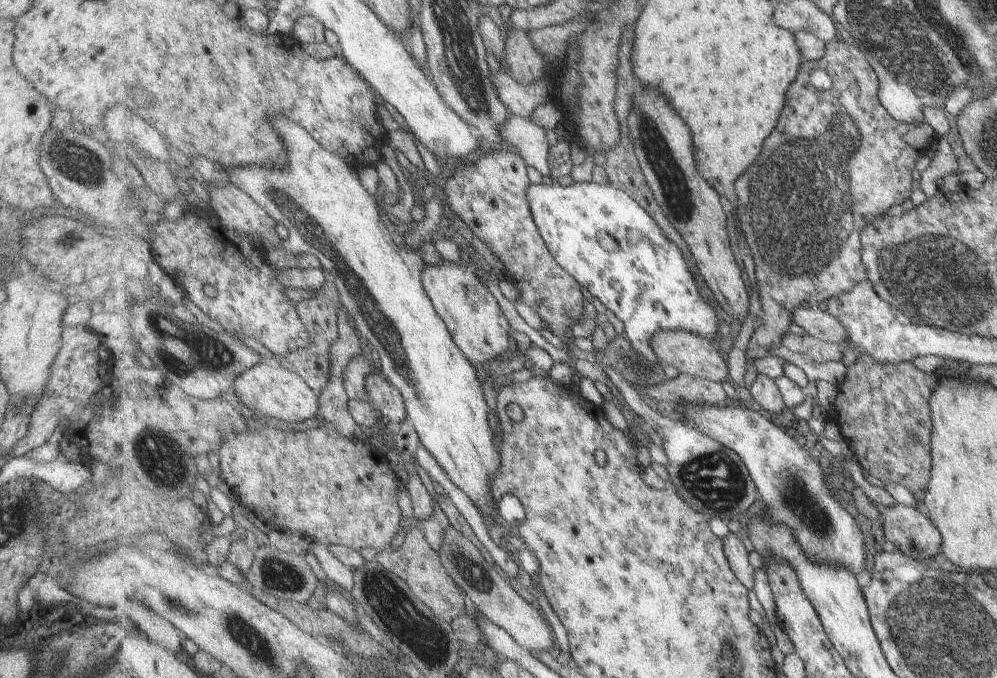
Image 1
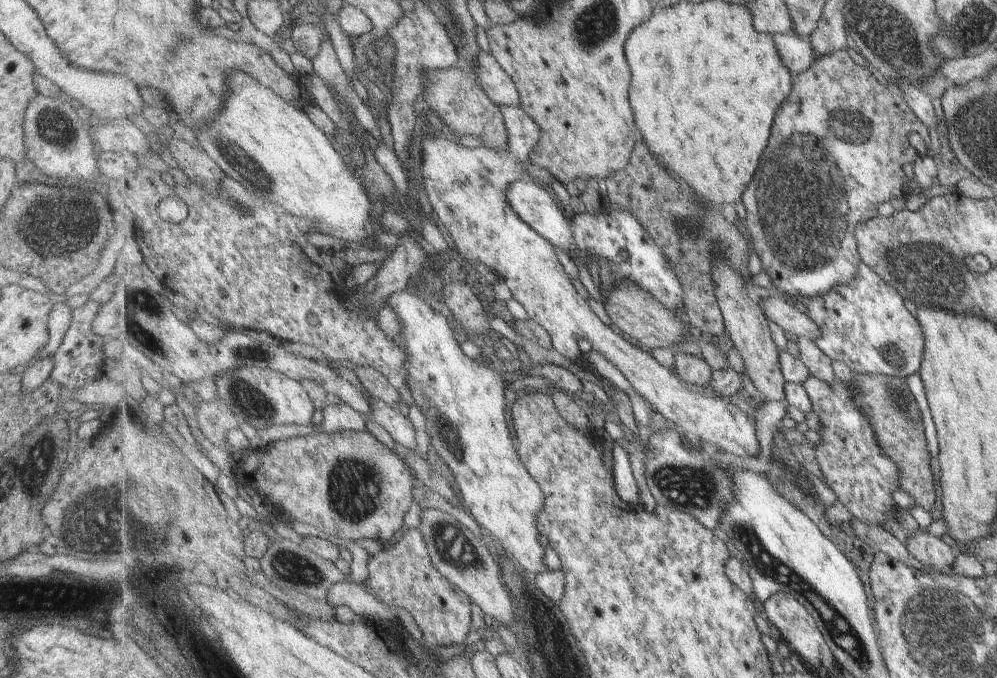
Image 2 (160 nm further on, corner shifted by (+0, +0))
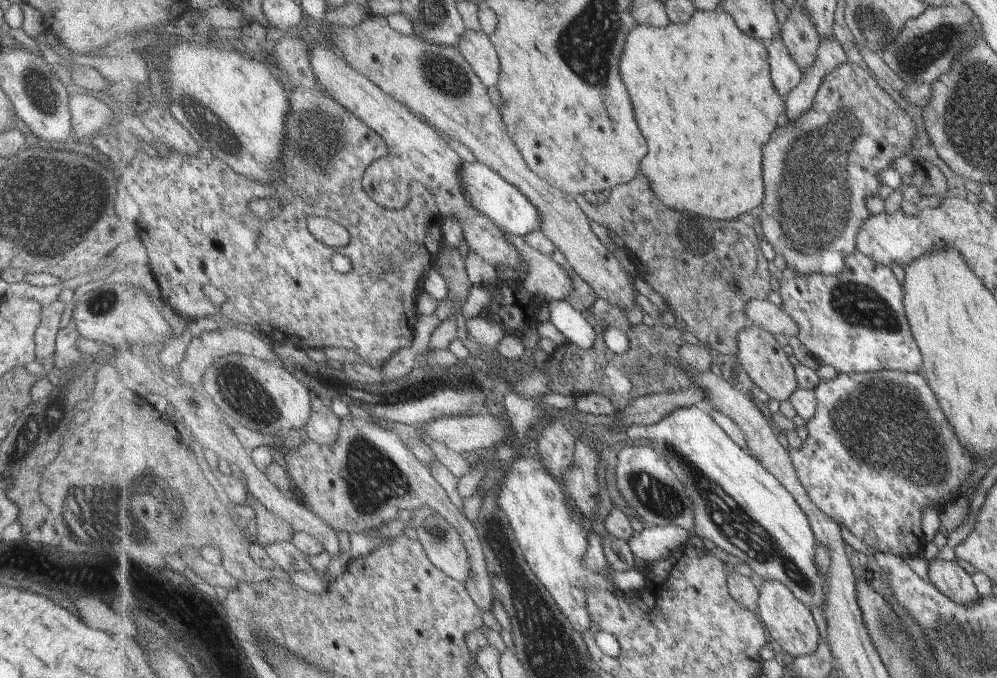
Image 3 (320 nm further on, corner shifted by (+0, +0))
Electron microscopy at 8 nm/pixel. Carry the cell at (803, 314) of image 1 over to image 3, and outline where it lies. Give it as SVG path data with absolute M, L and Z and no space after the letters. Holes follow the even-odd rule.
M751 299L746 304L747 318L753 325L766 330L775 336L796 336L796 322L783 309L772 302L761 299Z

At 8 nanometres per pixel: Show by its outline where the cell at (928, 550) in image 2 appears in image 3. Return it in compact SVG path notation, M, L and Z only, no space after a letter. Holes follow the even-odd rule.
M928 551L926 556L929 580L941 594L946 595L947 600L962 607L975 605L980 600L971 576L955 561L938 560L931 551Z

